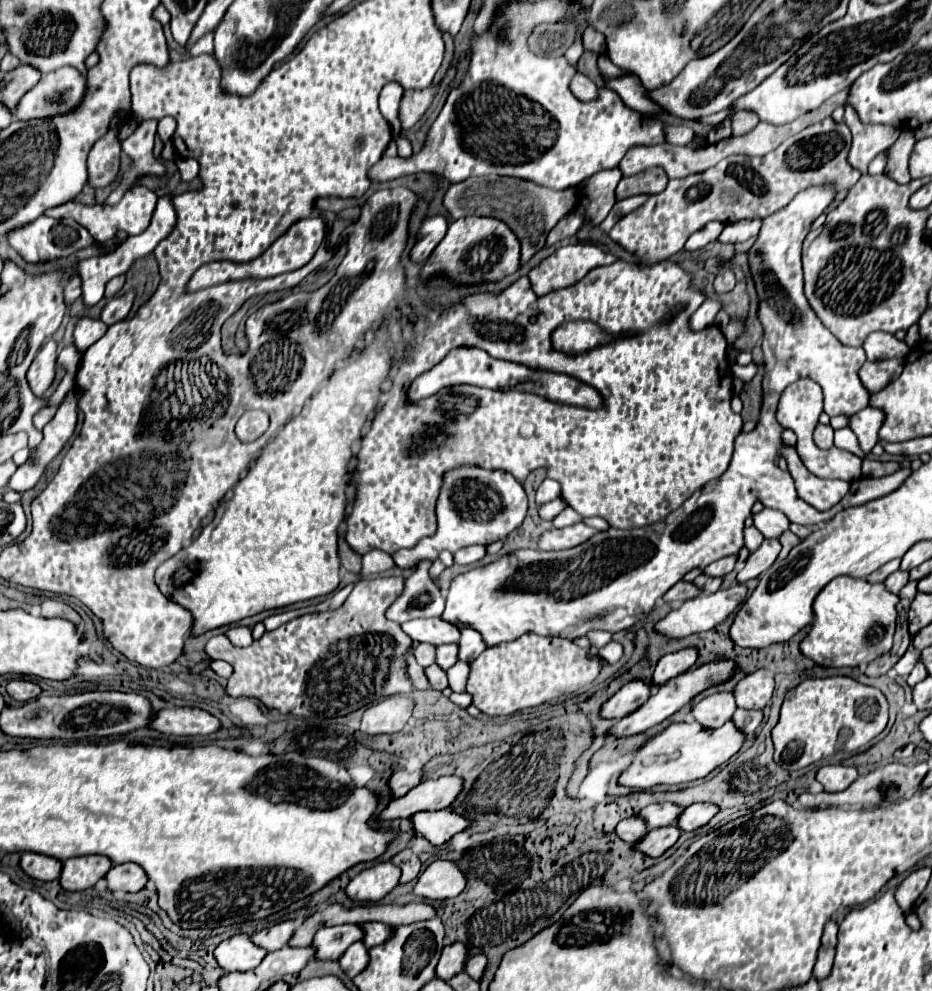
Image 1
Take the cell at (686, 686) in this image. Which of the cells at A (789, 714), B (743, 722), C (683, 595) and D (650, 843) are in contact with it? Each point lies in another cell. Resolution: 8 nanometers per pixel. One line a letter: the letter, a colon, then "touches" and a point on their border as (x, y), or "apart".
A: apart
B: apart
C: apart
D: apart

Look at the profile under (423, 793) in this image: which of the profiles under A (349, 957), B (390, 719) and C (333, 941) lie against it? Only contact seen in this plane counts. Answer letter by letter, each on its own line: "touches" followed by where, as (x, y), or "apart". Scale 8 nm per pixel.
A: apart
B: apart
C: apart

